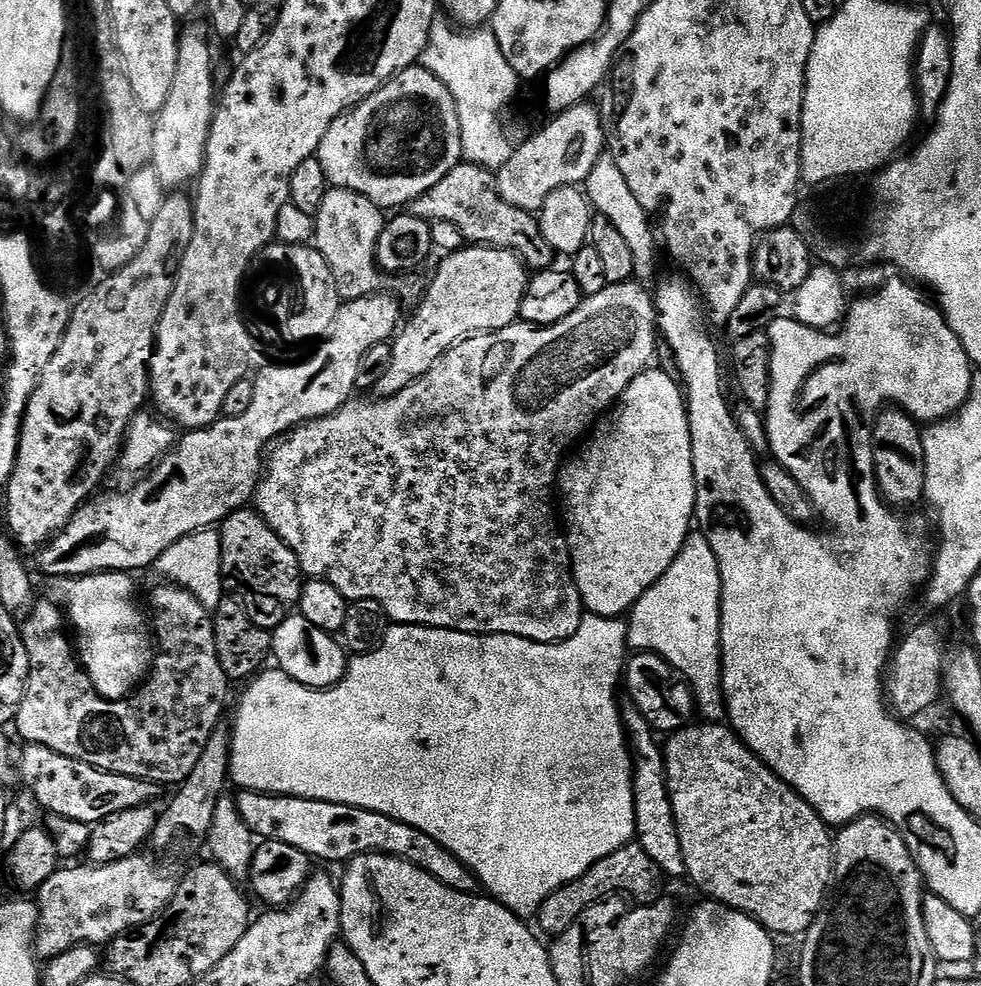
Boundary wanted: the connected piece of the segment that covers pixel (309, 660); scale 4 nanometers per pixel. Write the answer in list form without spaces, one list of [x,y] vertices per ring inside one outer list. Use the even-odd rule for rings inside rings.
[[[289,614],[271,629],[272,634],[272,656],[277,660],[279,671],[284,672],[294,682],[305,684],[307,688],[332,688],[344,677],[344,672],[348,668],[350,659],[343,643],[333,633],[323,632],[307,620],[305,616],[299,614]]]

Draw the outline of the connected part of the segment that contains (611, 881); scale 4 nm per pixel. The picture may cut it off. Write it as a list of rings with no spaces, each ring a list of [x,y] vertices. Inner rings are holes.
[[[635,842],[627,844],[625,848],[614,850],[614,854],[592,864],[590,870],[582,874],[582,878],[554,890],[554,894],[550,894],[550,898],[546,898],[546,902],[542,902],[542,906],[536,911],[534,924],[537,925],[535,924],[535,927],[545,937],[561,936],[566,930],[570,930],[574,918],[578,918],[582,910],[586,910],[591,904],[598,903],[599,900],[606,900],[609,896],[617,894],[624,898],[631,898],[637,904],[652,904],[661,899],[663,892],[660,891],[664,888],[663,879],[665,880],[665,877],[660,867],[654,862],[654,858],[650,858],[650,854],[646,854],[646,850],[642,850]]]

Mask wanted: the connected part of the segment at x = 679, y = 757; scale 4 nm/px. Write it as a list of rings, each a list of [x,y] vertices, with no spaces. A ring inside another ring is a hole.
[[[693,722],[687,728],[680,728],[667,737],[664,749],[664,765],[668,775],[668,793],[678,826],[678,838],[682,842],[684,855],[684,872],[705,893],[709,900],[724,904],[727,908],[736,908],[747,916],[752,916],[764,928],[773,934],[781,932],[784,936],[796,936],[807,932],[808,927],[816,921],[816,915],[824,907],[824,901],[830,891],[832,870],[834,867],[834,836],[829,825],[814,811],[795,790],[775,776],[759,758],[752,755],[743,740],[724,722]]]

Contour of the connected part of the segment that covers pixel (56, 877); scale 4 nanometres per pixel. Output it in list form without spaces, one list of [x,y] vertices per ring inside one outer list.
[[[151,855],[127,856],[109,864],[85,863],[85,868],[60,866],[38,889],[38,911],[36,913],[36,955],[41,961],[53,960],[58,954],[77,946],[104,946],[109,942],[138,930],[141,925],[157,919],[167,908],[178,887],[177,877],[163,872]]]

